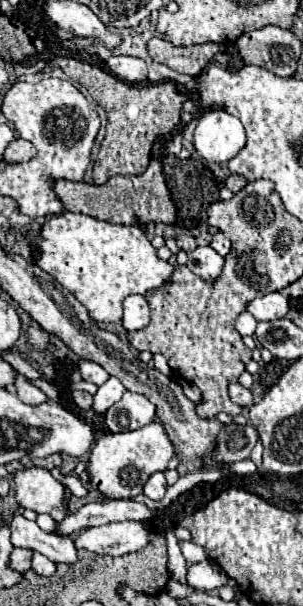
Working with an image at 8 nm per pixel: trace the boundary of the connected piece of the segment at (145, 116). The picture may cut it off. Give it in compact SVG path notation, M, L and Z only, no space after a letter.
M55 57L51 67L59 67L73 83L83 85L89 95L107 111L107 135L101 143L101 151L95 159L93 181L95 185L103 185L109 177L117 175L139 175L149 165L151 147L157 135L167 135L175 131L179 125L179 113L187 99L187 95L177 91L177 85L167 83L149 83L143 87L135 87L125 83L107 71L89 65L85 61L77 61L73 57Z

